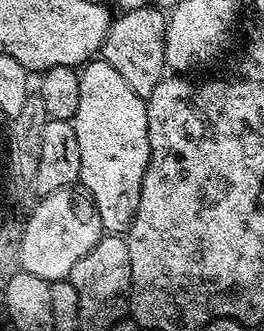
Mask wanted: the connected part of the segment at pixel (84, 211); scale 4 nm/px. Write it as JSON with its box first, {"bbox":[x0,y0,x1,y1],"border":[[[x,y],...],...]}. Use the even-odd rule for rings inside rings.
{"bbox":[22,180,108,279],"border":[[[81,180],[65,182],[37,195],[37,202],[22,233],[22,266],[32,272],[40,272],[40,276],[48,279],[67,277],[74,265],[84,260],[84,256],[88,256],[88,252],[92,252],[92,248],[99,246],[107,237],[108,223],[92,188]]]}

